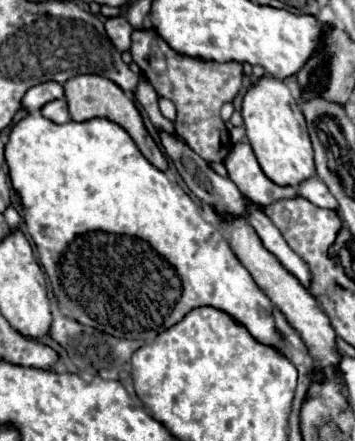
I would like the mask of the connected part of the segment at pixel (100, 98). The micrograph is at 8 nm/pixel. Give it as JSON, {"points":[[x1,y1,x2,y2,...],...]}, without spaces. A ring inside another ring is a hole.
{"points":[[84,74,84,76,70,78,70,82,64,84,64,92,66,92,66,102,68,102,68,108,70,108,72,120,84,122,84,120,92,120,92,118,108,118,108,120,120,124,132,136,138,150,144,154,144,158,150,164,154,164,162,172,168,170,168,162,166,162,164,154,160,152,158,144,154,142,154,138,148,134,148,130,142,122,142,116,140,116,138,108,134,106,134,100,118,84,114,84,112,80,108,80,104,76,98,76,98,74]]}

